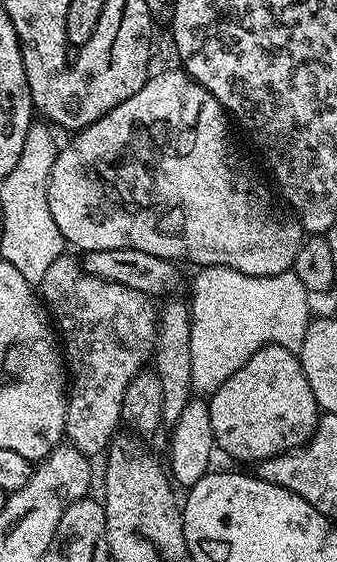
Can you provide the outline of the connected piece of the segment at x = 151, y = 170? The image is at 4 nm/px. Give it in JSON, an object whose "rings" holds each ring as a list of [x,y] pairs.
{"rings":[[[182,69],[175,71],[163,71],[160,75],[152,74],[129,97],[129,101],[121,101],[117,109],[105,113],[93,125],[83,128],[82,131],[74,132],[67,144],[58,148],[55,160],[53,161],[53,173],[49,177],[49,213],[53,213],[53,221],[57,221],[57,229],[61,229],[61,237],[64,244],[80,247],[80,252],[86,253],[93,250],[109,249],[137,249],[144,253],[149,253],[153,257],[180,261],[188,259],[191,263],[196,263],[196,268],[204,267],[228,267],[237,269],[241,273],[250,275],[276,275],[292,270],[295,266],[295,258],[301,249],[305,232],[299,224],[298,218],[290,214],[279,215],[275,208],[276,196],[272,188],[263,184],[263,179],[243,160],[243,155],[239,152],[239,147],[235,144],[235,139],[231,136],[232,120],[227,114],[227,110],[197,81],[193,81]]]}

